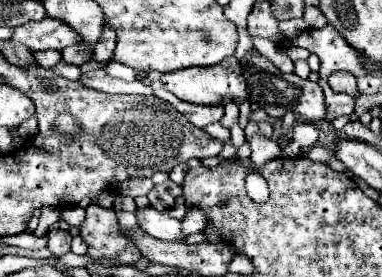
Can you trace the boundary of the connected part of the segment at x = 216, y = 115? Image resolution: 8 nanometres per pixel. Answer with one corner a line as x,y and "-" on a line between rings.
162,86
160,88
154,88
154,94
166,102
170,102
178,112
182,112
190,124
194,124
196,128
204,128
208,124
214,124
214,122
220,122
222,114
224,114
224,106
198,106
198,104
188,104
188,102
182,102
180,98
176,98
174,94
170,94
168,90
164,90

